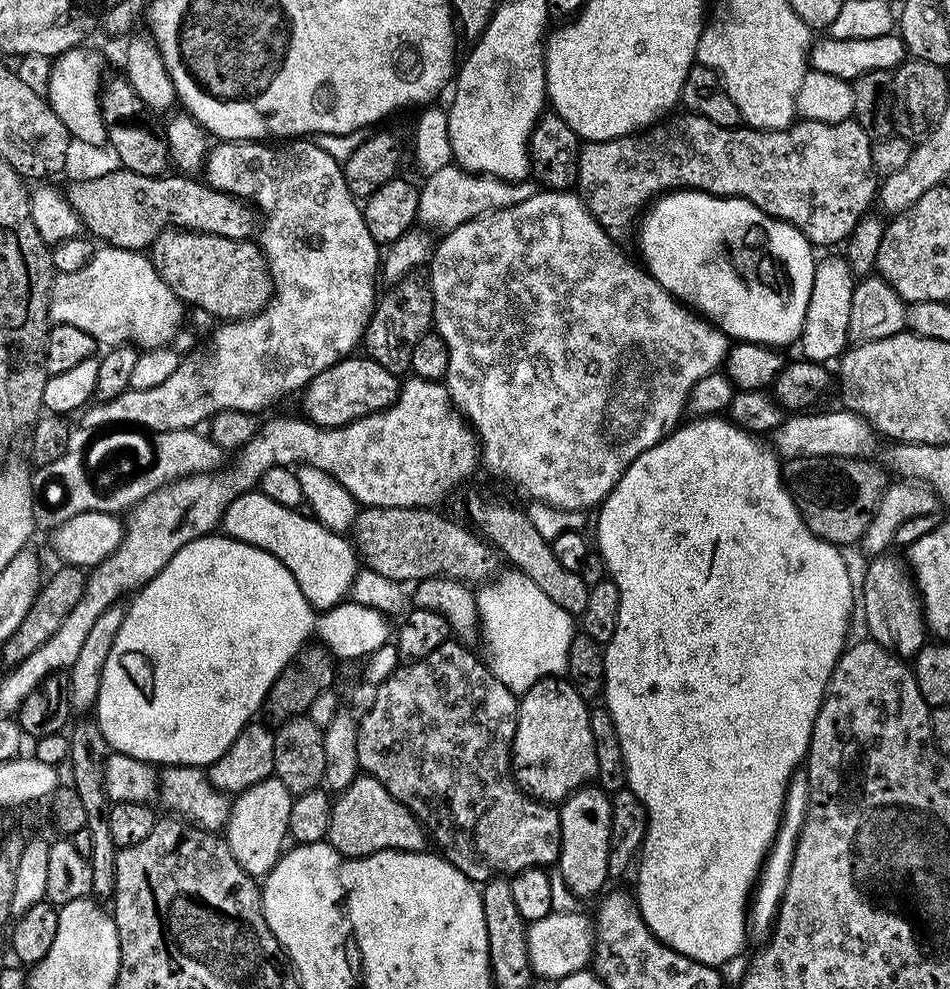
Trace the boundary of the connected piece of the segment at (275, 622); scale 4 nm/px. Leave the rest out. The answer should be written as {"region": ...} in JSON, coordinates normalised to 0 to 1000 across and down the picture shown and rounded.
{"region":[[[220,540],[208,544],[204,548],[200,548],[196,552],[192,552],[187,556],[187,560],[183,560],[183,564],[179,564],[179,568],[175,568],[175,572],[171,575],[166,581],[164,581],[158,589],[153,590],[151,595],[146,596],[138,604],[139,612],[134,612],[133,618],[131,620],[131,628],[128,629],[128,637],[124,637],[124,645],[120,645],[120,653],[116,656],[116,665],[112,665],[112,673],[107,677],[107,690],[105,691],[105,697],[103,698],[103,706],[101,707],[101,714],[99,717],[99,727],[105,732],[105,737],[107,742],[112,742],[112,750],[114,751],[115,757],[118,760],[127,760],[134,764],[140,764],[146,768],[154,768],[158,772],[165,775],[178,775],[178,774],[209,774],[218,775],[226,770],[229,766],[234,766],[234,762],[238,762],[238,758],[242,754],[242,750],[246,750],[246,746],[251,746],[251,742],[259,735],[261,732],[266,731],[269,719],[277,717],[279,715],[280,709],[282,707],[282,699],[284,694],[293,686],[293,681],[297,681],[297,677],[312,662],[316,659],[316,656],[321,654],[329,646],[328,638],[334,635],[337,638],[337,643],[335,643],[336,650],[340,651],[351,663],[357,665],[359,668],[362,667],[375,667],[378,663],[380,665],[387,665],[393,659],[399,657],[404,651],[409,650],[411,647],[411,635],[408,639],[408,630],[411,630],[409,624],[403,619],[399,619],[397,615],[386,615],[380,611],[373,611],[369,609],[359,609],[355,613],[346,615],[344,617],[338,618],[335,622],[334,616],[331,615],[326,608],[320,603],[318,597],[315,596],[314,588],[309,584],[309,580],[305,578],[298,571],[293,564],[284,561],[280,556],[276,554],[268,554],[268,552],[263,550],[257,550],[253,546],[247,546],[243,542],[237,540]]]}

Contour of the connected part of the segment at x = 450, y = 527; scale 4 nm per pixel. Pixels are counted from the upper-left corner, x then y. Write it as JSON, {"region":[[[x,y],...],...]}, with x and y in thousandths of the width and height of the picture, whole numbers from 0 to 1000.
{"region":[[[384,513],[374,526],[374,556],[382,569],[402,584],[422,588],[441,588],[451,582],[469,582],[481,588],[516,586],[523,579],[523,557],[500,537],[492,538],[474,523],[461,519],[459,514]]]}

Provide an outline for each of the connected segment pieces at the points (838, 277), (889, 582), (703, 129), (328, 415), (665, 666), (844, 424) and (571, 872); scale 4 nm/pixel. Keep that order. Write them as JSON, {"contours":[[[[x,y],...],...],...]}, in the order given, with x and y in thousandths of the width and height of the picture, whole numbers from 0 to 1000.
{"contours":[[[[887,258],[860,262],[857,289],[853,289],[853,309],[848,309],[846,335],[840,345],[840,352],[846,355],[845,363],[873,366],[888,359],[895,348],[895,301],[899,301],[902,286],[903,281]]],[[[927,559],[919,563],[907,586],[907,619],[915,646],[948,665],[963,665],[976,650],[977,638],[973,628],[972,610],[963,587],[953,567]]],[[[723,111],[717,112],[717,117],[704,116],[694,123],[663,138],[652,138],[645,142],[624,142],[616,145],[609,155],[609,179],[608,190],[613,195],[621,213],[627,217],[627,222],[634,230],[639,231],[641,236],[649,237],[656,231],[661,231],[671,225],[676,211],[687,200],[694,199],[700,194],[708,192],[736,192],[746,194],[749,198],[778,198],[780,202],[787,202],[791,206],[796,206],[809,218],[815,218],[819,222],[825,222],[828,226],[835,226],[843,237],[851,242],[852,247],[862,249],[862,247],[880,247],[892,244],[897,238],[899,229],[909,221],[914,210],[924,198],[924,175],[918,169],[918,147],[919,139],[914,137],[914,132],[900,121],[887,121],[886,123],[861,123],[860,121],[839,120],[829,129],[820,129],[814,133],[806,133],[803,129],[788,129],[786,127],[776,127],[774,129],[761,129],[747,119],[739,119],[733,113]]],[[[372,358],[339,374],[339,378],[332,380],[319,393],[318,401],[334,434],[360,433],[417,407],[421,390],[418,377],[406,374],[406,370],[387,363],[386,359]]],[[[757,420],[743,421],[740,423],[725,424],[725,429],[717,428],[711,435],[704,436],[698,445],[694,445],[687,453],[680,455],[673,461],[667,468],[659,475],[659,479],[655,479],[655,483],[646,491],[646,495],[631,511],[627,522],[627,548],[625,550],[632,553],[632,562],[636,565],[636,570],[640,573],[639,581],[651,593],[651,601],[653,602],[653,612],[651,613],[651,633],[646,637],[646,645],[642,645],[642,649],[636,652],[636,698],[634,701],[635,715],[640,717],[642,726],[646,726],[646,734],[651,738],[651,750],[655,750],[655,766],[659,775],[659,783],[661,784],[660,797],[667,803],[672,803],[672,807],[680,815],[680,823],[682,824],[682,838],[678,844],[678,856],[672,867],[672,877],[669,882],[669,898],[667,897],[667,909],[676,928],[680,932],[680,936],[688,945],[691,945],[697,953],[705,957],[714,965],[718,965],[727,971],[734,971],[740,975],[751,977],[759,977],[765,971],[771,971],[783,959],[783,949],[788,949],[789,939],[785,929],[785,911],[789,906],[789,895],[797,889],[798,883],[804,873],[804,867],[808,865],[808,858],[812,857],[817,840],[821,837],[821,826],[825,823],[825,808],[829,802],[829,793],[834,790],[834,786],[839,784],[838,777],[847,771],[851,755],[853,754],[853,746],[857,738],[857,730],[861,726],[861,718],[867,709],[867,703],[872,700],[872,691],[876,685],[878,673],[883,669],[884,662],[891,654],[891,646],[888,642],[893,639],[893,626],[897,623],[897,582],[893,579],[893,570],[888,567],[888,562],[883,553],[874,548],[869,548],[865,544],[861,544],[848,532],[848,528],[842,522],[842,518],[838,515],[838,509],[835,508],[834,502],[829,498],[829,491],[825,488],[823,480],[823,465],[820,460],[812,452],[808,453],[803,449],[799,440],[789,438],[777,429],[771,428],[769,424],[759,423]]],[[[851,415],[845,419],[831,420],[821,428],[821,432],[816,434],[817,449],[815,448],[815,453],[826,466],[854,465],[859,467],[873,461],[909,463],[917,458],[914,456],[921,451],[924,441],[913,425],[892,415],[863,416]]],[[[616,795],[609,797],[603,805],[598,806],[597,809],[593,810],[588,814],[587,820],[589,822],[589,868],[587,871],[587,877],[592,882],[593,891],[596,892],[596,896],[599,900],[609,908],[616,908],[616,906],[623,906],[628,902],[628,904],[635,903],[637,901],[638,895],[636,893],[642,890],[640,884],[640,869],[642,868],[642,859],[644,858],[644,811],[641,802],[637,801],[635,797],[631,795]]]]}

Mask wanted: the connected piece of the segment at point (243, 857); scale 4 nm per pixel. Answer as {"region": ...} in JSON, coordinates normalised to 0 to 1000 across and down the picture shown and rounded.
{"region":[[[287,785],[252,802],[243,812],[236,847],[246,863],[247,871],[267,888],[276,888],[291,875],[298,857],[297,850],[304,846],[303,837],[308,803],[301,793]]]}

